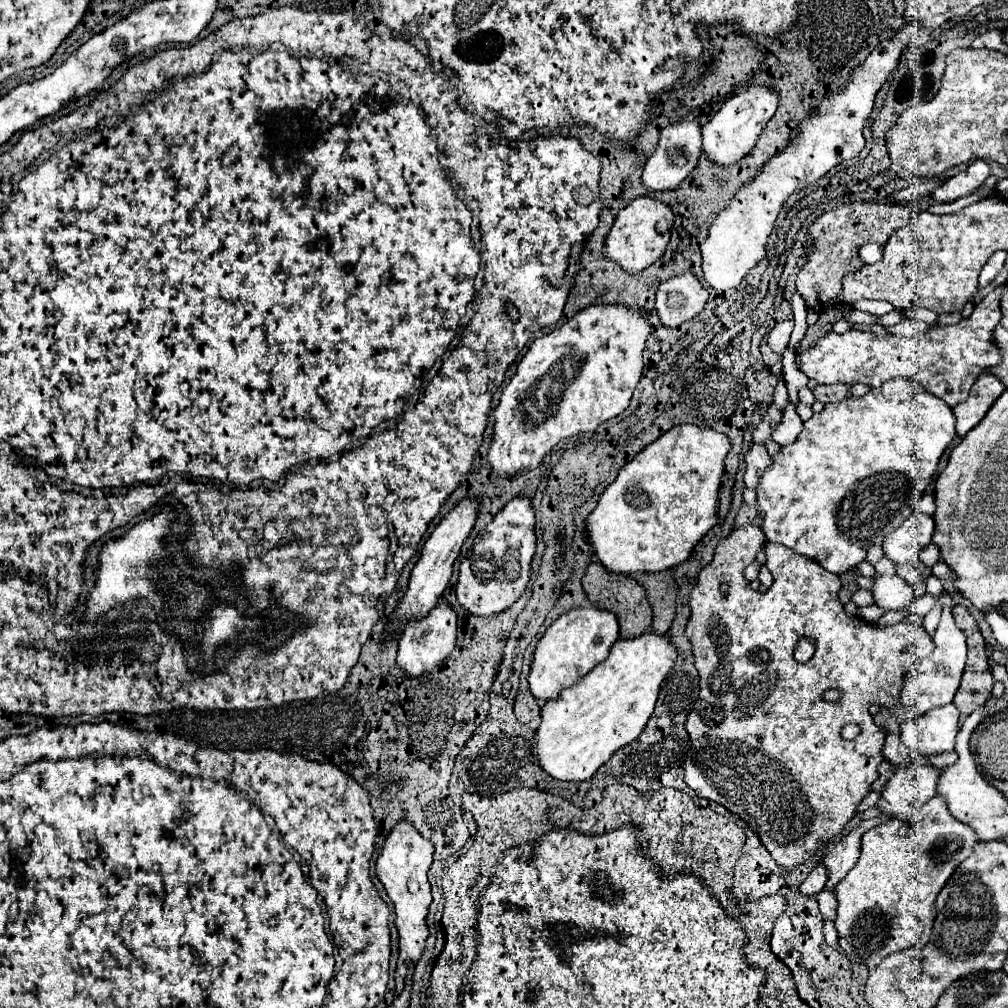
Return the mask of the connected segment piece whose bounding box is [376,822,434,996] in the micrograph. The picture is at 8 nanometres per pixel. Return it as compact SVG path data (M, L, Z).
M400 822L394 826L394 830L386 836L382 854L376 860L376 876L386 888L386 894L390 896L394 910L396 910L396 928L400 934L400 956L398 956L398 968L396 968L396 996L400 996L404 988L404 980L408 974L408 962L418 962L420 956L426 950L426 940L430 936L426 916L428 908L432 904L432 888L428 880L428 870L432 866L434 846L424 840L410 824Z

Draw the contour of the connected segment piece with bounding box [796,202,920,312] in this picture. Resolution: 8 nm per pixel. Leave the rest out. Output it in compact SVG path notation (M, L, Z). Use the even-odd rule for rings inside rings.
M852 202L834 210L828 210L820 216L808 232L812 234L812 252L806 258L806 264L800 268L796 276L796 288L804 296L806 306L812 310L826 310L836 304L836 296L840 294L842 276L846 272L858 270L864 262L858 258L858 248L868 242L886 244L890 234L912 220L912 216L920 210L918 202L908 204L886 204L886 202Z

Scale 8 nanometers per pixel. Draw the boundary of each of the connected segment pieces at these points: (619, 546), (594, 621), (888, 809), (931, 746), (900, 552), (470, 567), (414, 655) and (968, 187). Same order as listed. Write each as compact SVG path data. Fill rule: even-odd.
M678 424L664 432L658 440L648 444L632 462L628 462L618 478L602 492L596 508L586 520L588 540L596 552L596 558L618 574L634 572L660 572L674 568L688 560L692 548L706 536L706 532L718 522L718 492L722 476L726 472L724 460L730 452L730 442L724 434L698 428L692 424Z
M596 606L572 608L552 622L546 634L540 638L530 672L530 692L536 700L556 700L558 694L586 676L598 662L606 660L612 644L618 640L618 620L614 612L604 612Z
M934 766L896 770L882 790L882 798L876 806L884 814L894 814L898 820L912 818L918 802L926 802L928 798L936 796L938 774L940 772Z
M954 704L934 708L920 718L906 720L900 726L900 738L908 748L924 756L950 752L958 734L958 718L960 712Z
M912 512L894 532L884 538L884 554L894 564L916 564L922 550L930 544L934 534L934 518Z
M528 498L510 500L502 512L474 538L470 554L460 564L456 596L464 612L472 616L498 616L508 610L524 592L530 582L530 564L536 552L534 510Z
M440 600L436 608L430 610L430 614L420 622L410 622L398 642L398 666L404 670L406 678L418 678L424 672L430 672L432 668L446 662L446 658L452 654L456 642L456 614L454 610Z
M974 160L966 170L958 172L956 176L948 178L942 186L938 186L932 192L932 198L934 198L934 202L940 202L940 204L954 202L954 200L968 196L974 190L978 190L986 182L988 176L990 176L988 162L986 160Z

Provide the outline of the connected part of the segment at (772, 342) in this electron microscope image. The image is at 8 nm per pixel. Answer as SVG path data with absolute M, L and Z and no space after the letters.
M794 320L778 322L776 328L768 334L768 346L770 346L774 352L782 354L784 348L786 348L786 344L788 344L788 340L790 340L790 332L792 332L792 328L794 328Z

